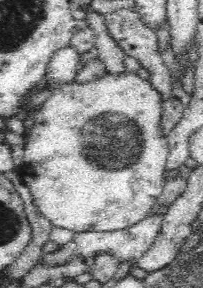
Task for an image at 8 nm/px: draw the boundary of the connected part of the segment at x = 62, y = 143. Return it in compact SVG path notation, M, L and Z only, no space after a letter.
M128 70L119 73L106 73L105 75L96 77L89 81L72 81L68 84L60 85L54 89L43 100L37 111L31 116L34 120L34 126L27 132L27 141L24 145L24 162L20 167L20 179L22 183L30 190L34 203L39 207L42 216L45 216L53 226L72 230L75 234L78 232L115 232L116 230L125 230L138 224L147 218L148 213L158 203L158 198L162 195L166 185L167 175L167 159L170 152L168 138L162 129L162 112L164 112L164 104L166 98L162 97L162 93L154 88L152 81L140 78L136 72L128 72Z

